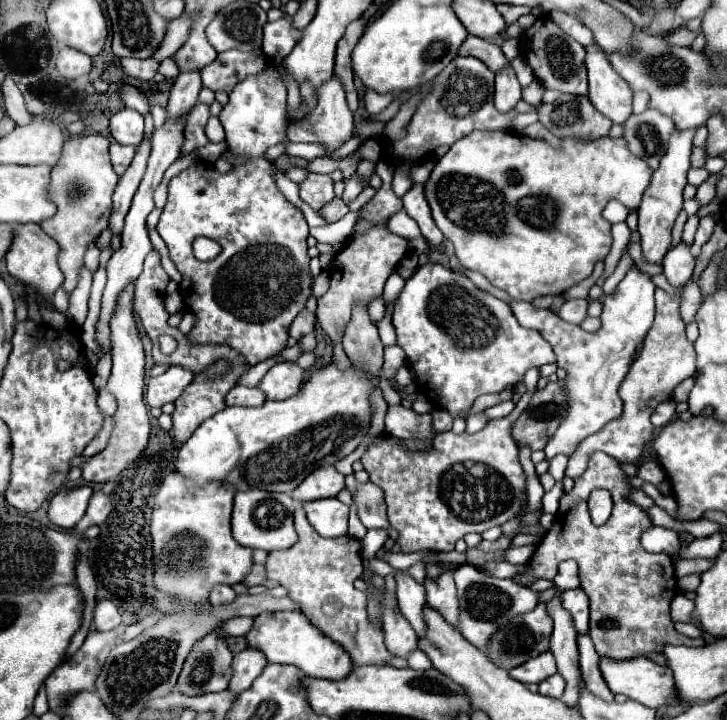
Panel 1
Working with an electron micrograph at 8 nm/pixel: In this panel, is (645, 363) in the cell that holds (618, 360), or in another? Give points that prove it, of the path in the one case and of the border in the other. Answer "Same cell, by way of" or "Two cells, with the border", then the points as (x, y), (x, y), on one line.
Two cells, with the border (622, 416), (624, 403), (621, 397), (619, 397), (618, 390), (623, 379), (627, 376), (631, 365), (640, 355), (645, 337), (651, 330), (656, 310)

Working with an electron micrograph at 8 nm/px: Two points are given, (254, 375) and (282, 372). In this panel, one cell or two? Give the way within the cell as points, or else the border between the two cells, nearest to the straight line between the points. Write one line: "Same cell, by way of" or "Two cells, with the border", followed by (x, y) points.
Two cells, with the border (258, 387), (261, 384), (261, 381), (263, 380), (264, 374), (267, 374), (267, 371), (269, 371), (271, 367), (274, 367), (277, 363), (284, 362)

